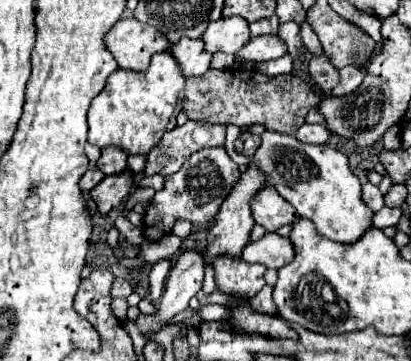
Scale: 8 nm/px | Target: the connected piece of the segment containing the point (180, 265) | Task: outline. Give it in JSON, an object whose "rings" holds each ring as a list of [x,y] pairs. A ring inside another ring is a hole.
{"rings":[[[185,249],[177,257],[165,281],[165,293],[159,299],[157,313],[139,315],[139,319],[135,321],[135,325],[143,331],[145,337],[149,331],[161,329],[171,317],[189,307],[189,299],[195,297],[203,285],[203,265],[203,255],[193,249]]]}

